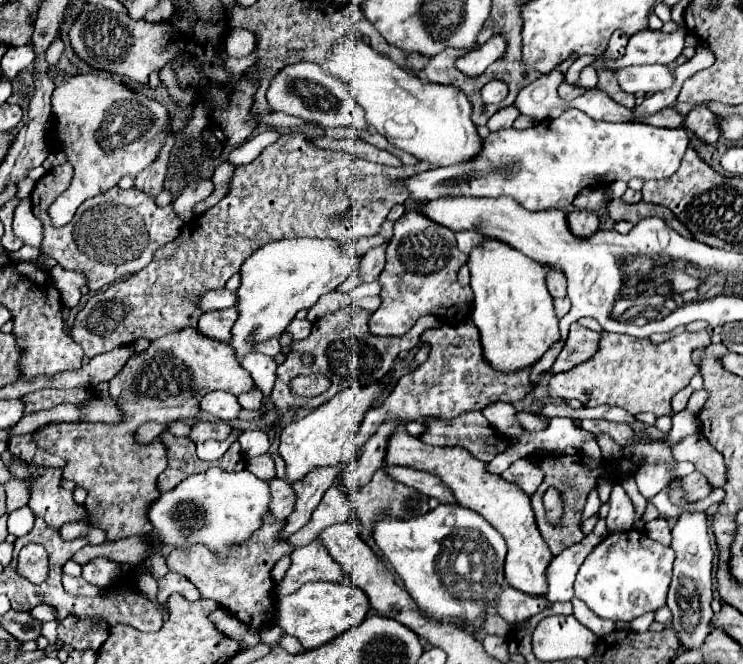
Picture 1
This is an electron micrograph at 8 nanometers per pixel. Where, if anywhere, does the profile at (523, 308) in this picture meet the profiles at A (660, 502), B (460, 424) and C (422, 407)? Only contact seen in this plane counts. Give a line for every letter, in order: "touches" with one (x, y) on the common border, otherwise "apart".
A: apart
B: apart
C: touches (488, 360)

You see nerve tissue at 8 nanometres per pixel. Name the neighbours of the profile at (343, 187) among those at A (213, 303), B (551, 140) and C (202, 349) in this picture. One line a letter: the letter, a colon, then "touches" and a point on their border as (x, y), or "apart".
A: touches (203, 293)
B: touches (407, 176)
C: touches (173, 332)

